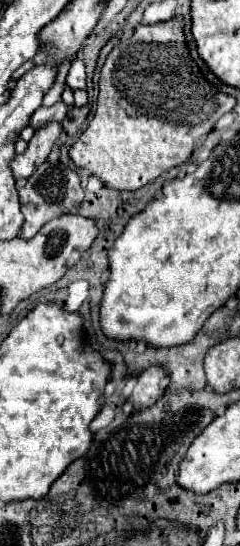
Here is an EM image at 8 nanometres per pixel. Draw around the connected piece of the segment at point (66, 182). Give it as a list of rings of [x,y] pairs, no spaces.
[[[45,161],[43,165],[39,165],[39,169],[35,169],[35,173],[29,179],[25,179],[19,185],[19,197],[21,197],[21,211],[25,215],[25,223],[21,227],[21,237],[31,239],[43,227],[43,223],[69,213],[75,205],[79,205],[83,201],[81,179],[73,169],[69,169],[63,163]]]

